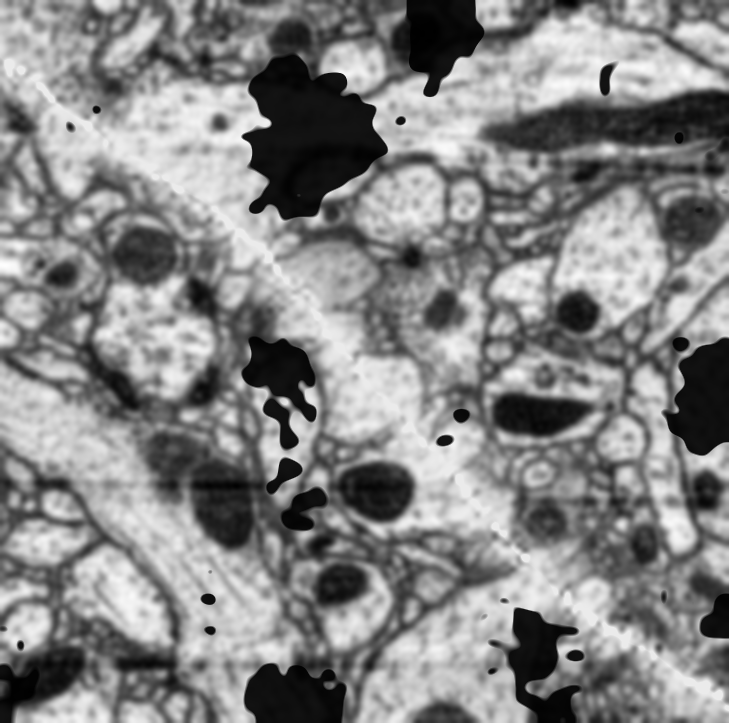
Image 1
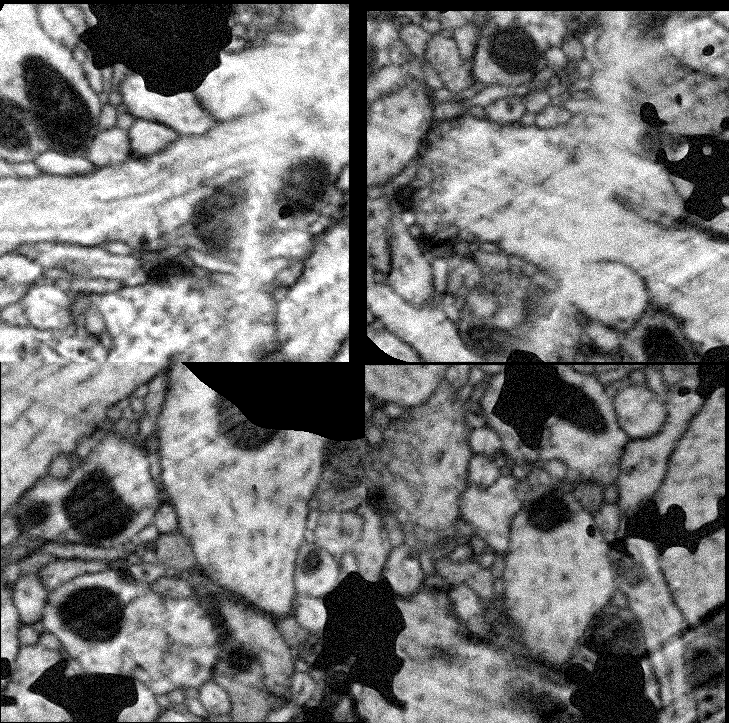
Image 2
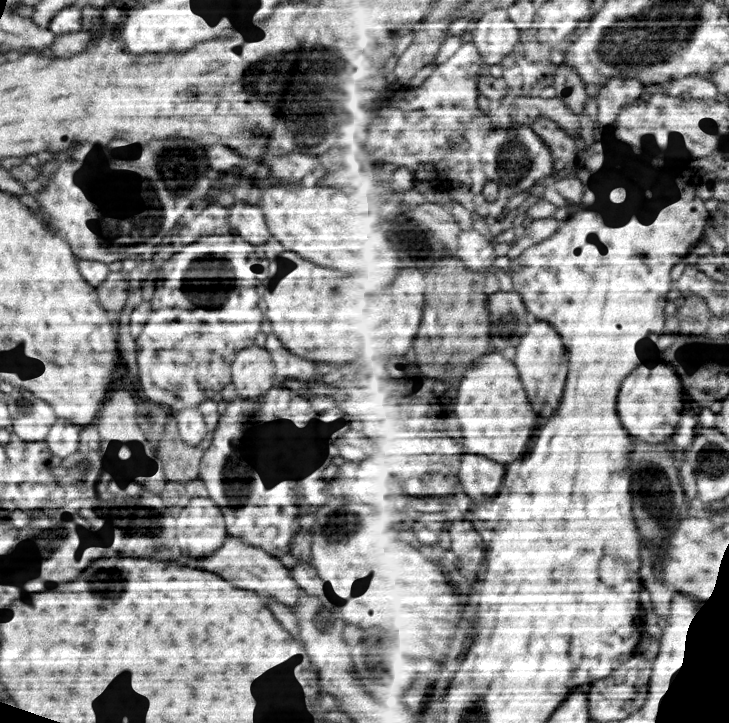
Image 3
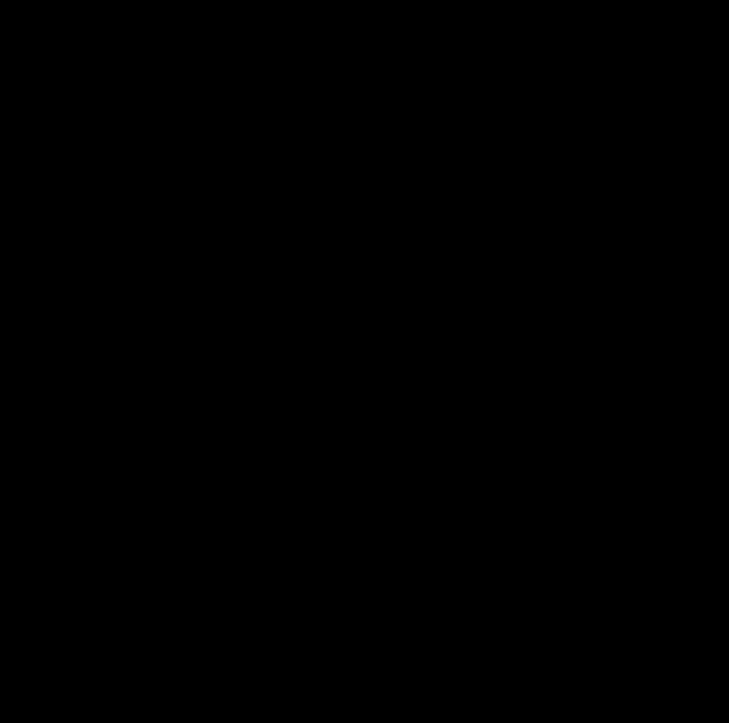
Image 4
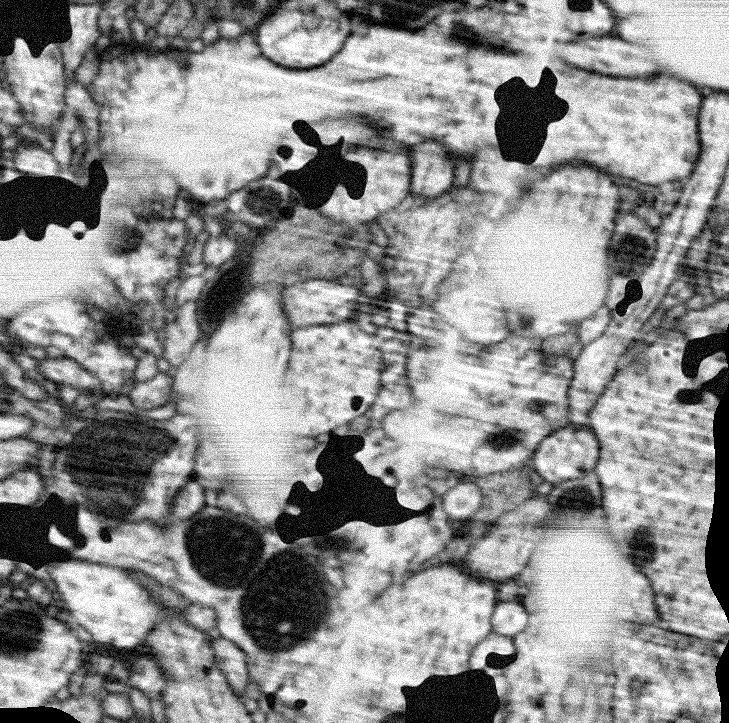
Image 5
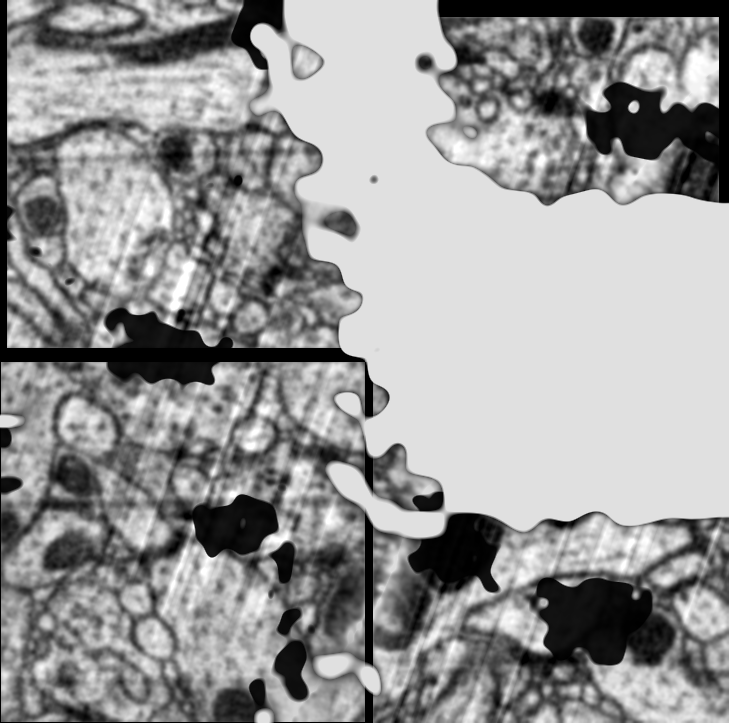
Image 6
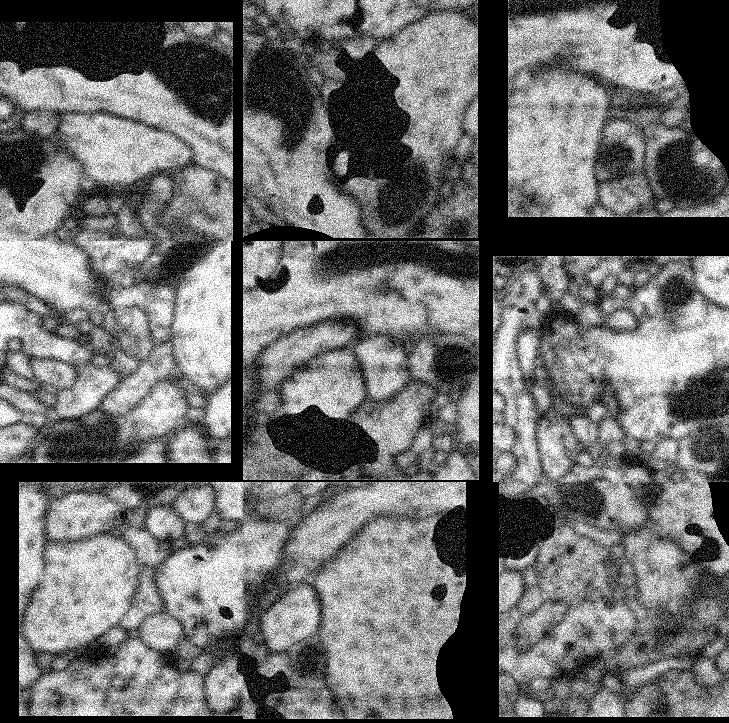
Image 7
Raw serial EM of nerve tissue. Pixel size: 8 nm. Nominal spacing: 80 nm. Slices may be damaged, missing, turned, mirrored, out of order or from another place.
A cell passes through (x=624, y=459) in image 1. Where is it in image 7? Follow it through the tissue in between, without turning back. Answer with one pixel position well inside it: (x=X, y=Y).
(x=292, y=617)

